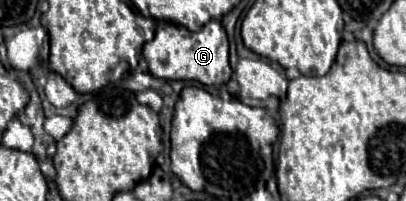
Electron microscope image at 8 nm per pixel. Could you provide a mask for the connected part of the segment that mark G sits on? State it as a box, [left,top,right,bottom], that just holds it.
[142,20,230,86]

